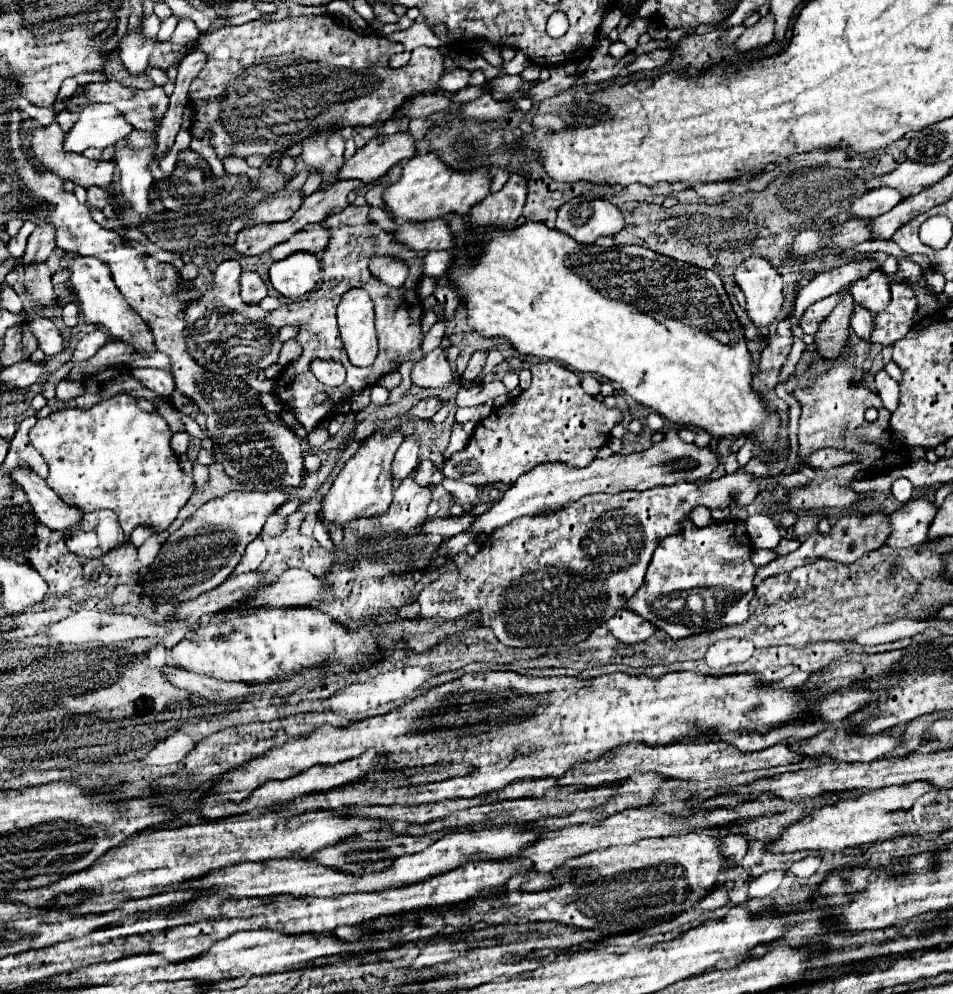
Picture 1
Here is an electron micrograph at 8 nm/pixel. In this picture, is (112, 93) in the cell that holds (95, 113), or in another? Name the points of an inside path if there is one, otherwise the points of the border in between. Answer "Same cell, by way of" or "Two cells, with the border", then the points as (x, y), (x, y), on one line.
Two cells, with the border (79, 113), (93, 103), (113, 104), (118, 110), (121, 110), (125, 119), (135, 129)

